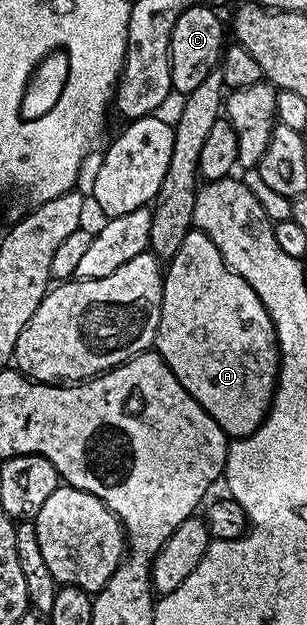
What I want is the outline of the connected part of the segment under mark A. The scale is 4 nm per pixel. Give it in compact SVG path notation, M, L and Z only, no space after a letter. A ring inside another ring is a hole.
M191 229L185 236L185 240L181 240L181 248L177 248L175 255L166 263L163 275L161 320L155 333L154 349L163 357L165 364L173 372L173 376L181 380L181 388L185 388L185 392L189 392L189 396L193 396L193 400L197 400L197 404L201 404L201 408L205 408L205 412L209 412L209 416L213 416L213 420L217 420L220 428L232 439L246 438L261 425L263 417L267 415L267 409L271 407L271 399L275 397L275 384L279 377L279 341L275 335L273 320L265 304L261 304L257 292L253 292L253 288L249 288L249 284L245 284L245 280L241 280L237 272L229 269L221 252L217 252L217 244L213 244L213 240L205 236L205 232Z

